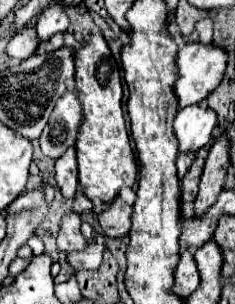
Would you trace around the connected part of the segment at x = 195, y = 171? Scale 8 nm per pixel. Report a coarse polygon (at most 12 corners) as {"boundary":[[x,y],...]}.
{"boundary":[[195,158],[181,180],[181,200],[191,204],[203,172],[203,158]]}

